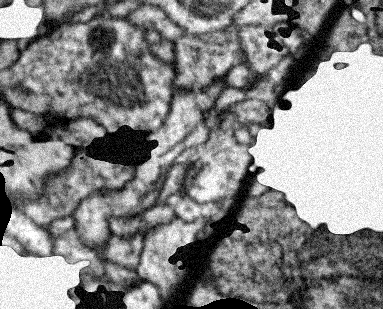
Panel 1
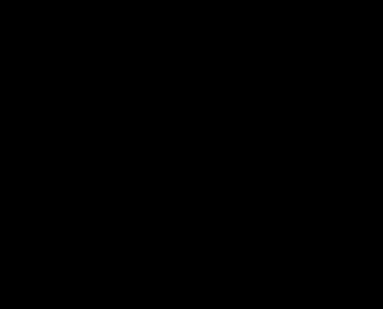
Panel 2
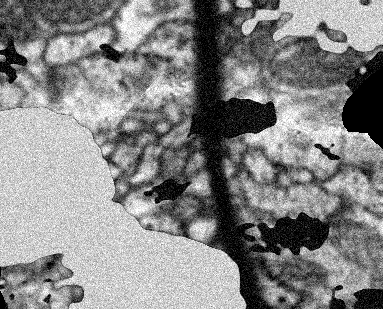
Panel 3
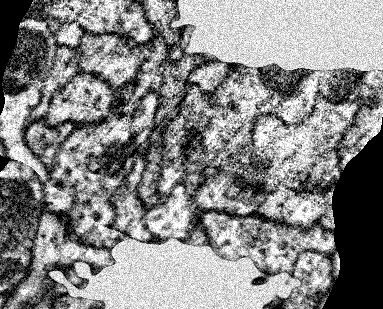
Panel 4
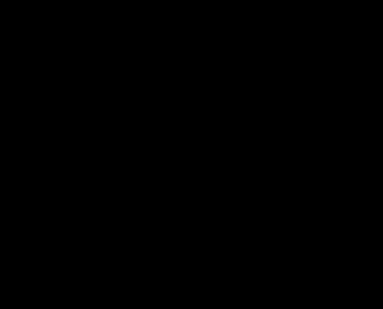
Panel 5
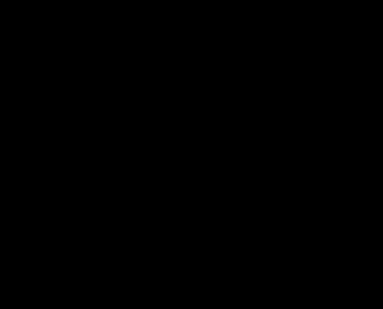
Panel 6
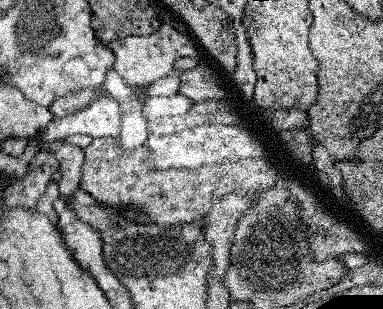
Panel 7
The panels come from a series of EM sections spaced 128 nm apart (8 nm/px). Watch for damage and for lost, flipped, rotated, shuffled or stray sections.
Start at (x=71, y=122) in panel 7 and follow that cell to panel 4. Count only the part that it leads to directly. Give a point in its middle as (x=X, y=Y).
(x=280, y=77)

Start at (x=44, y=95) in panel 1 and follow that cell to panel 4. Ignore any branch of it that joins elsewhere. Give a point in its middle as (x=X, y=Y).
(x=91, y=164)

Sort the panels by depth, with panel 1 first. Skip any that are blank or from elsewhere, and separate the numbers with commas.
1, 3, 4, 7

